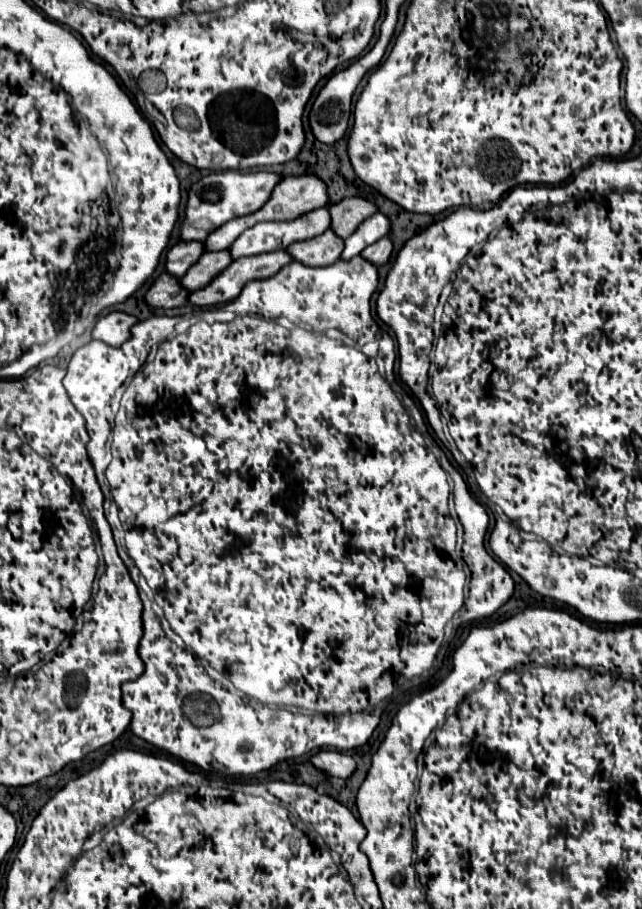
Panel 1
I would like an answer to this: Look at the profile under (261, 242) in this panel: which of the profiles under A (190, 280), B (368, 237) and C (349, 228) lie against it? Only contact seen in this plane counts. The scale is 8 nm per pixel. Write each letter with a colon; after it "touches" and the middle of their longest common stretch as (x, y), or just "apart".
A: touches (230, 254)
B: apart
C: touches (330, 216)

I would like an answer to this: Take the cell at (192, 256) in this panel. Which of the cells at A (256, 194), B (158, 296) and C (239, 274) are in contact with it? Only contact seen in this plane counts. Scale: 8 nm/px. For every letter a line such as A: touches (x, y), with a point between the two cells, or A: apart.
A: touches (193, 240)
B: touches (174, 274)
C: apart

